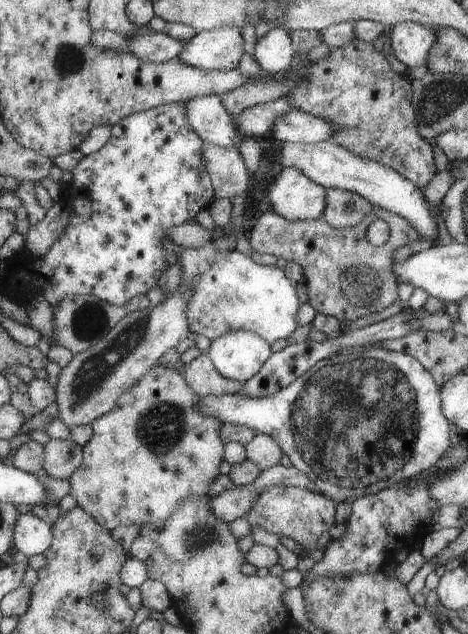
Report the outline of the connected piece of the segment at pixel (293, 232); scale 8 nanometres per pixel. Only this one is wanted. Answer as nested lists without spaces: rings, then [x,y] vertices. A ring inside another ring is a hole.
[[[373,206],[371,211],[363,216],[363,219],[351,227],[334,228],[322,222],[319,218],[316,220],[295,220],[286,222],[285,219],[275,215],[271,210],[266,213],[257,214],[255,220],[251,222],[248,229],[248,238],[250,248],[257,253],[269,253],[275,255],[277,259],[283,257],[286,261],[294,261],[301,266],[305,277],[304,285],[306,287],[307,300],[315,313],[332,315],[339,321],[353,321],[357,317],[363,317],[368,313],[381,311],[393,301],[397,300],[396,275],[391,271],[391,251],[413,243],[419,240],[420,235],[417,230],[405,221],[404,217],[390,212],[386,209]],[[382,219],[389,226],[389,237],[385,243],[373,247],[365,239],[365,230],[371,221]]]

